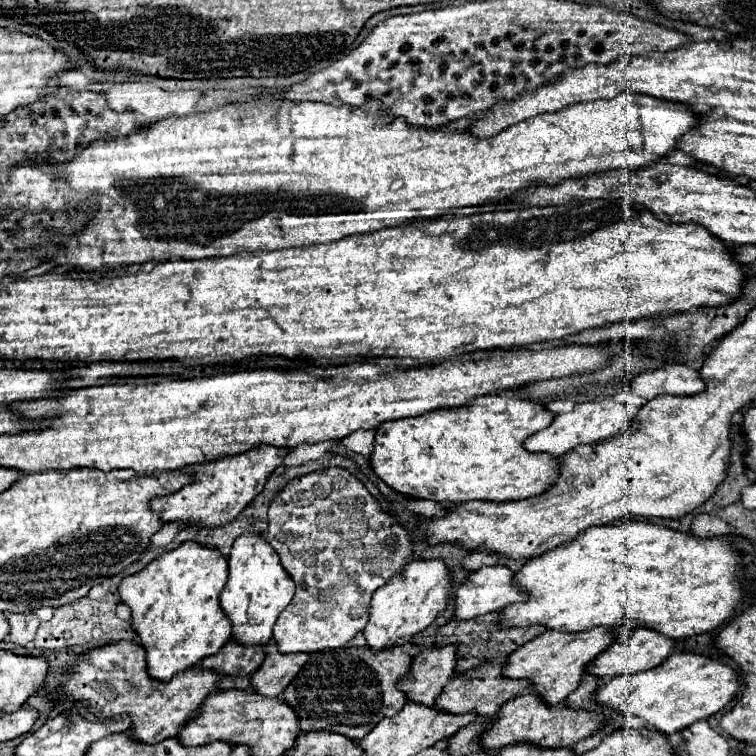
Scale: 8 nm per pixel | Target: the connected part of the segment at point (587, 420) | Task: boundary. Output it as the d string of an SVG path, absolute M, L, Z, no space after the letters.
M598 397L594 401L576 403L570 413L556 415L550 427L528 437L526 449L534 451L534 453L550 453L554 457L562 457L582 443L594 443L594 441L602 441L602 439L616 435L618 431L622 431L636 419L636 413L638 413L638 407L624 405L624 403L616 401L616 397Z

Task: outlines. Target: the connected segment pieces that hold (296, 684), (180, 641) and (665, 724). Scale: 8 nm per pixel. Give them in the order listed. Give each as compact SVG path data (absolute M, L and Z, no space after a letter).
M406 643L394 645L394 649L388 651L344 647L312 653L310 661L284 689L282 697L300 717L302 731L326 729L360 741L380 719L396 715L408 701L406 693L398 689L398 683L410 673L412 647L412 643Z
M186 541L180 547L162 553L142 571L122 579L118 587L120 601L130 605L132 609L132 627L140 635L140 641L146 649L150 675L168 681L172 675L196 665L200 659L214 655L216 651L220 651L224 643L230 641L232 621L228 615L224 615L224 609L218 603L220 591L226 585L226 577L228 577L228 565L224 555L216 547L204 547L196 541Z
M676 651L652 671L614 677L596 691L596 701L617 710L624 714L624 717L627 715L644 717L649 728L672 735L700 719L718 713L738 693L740 693L740 677L730 665L724 665L722 661L706 655Z

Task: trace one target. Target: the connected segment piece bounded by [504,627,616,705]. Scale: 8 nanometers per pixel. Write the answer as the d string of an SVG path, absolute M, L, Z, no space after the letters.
M592 627L590 631L580 633L546 629L542 635L530 639L508 657L504 675L508 675L510 679L530 679L536 693L540 693L540 697L544 697L548 705L558 705L580 685L590 661L596 659L604 651L604 647L608 649L608 645L612 645L612 641L616 639L614 635L614 629L606 627Z

